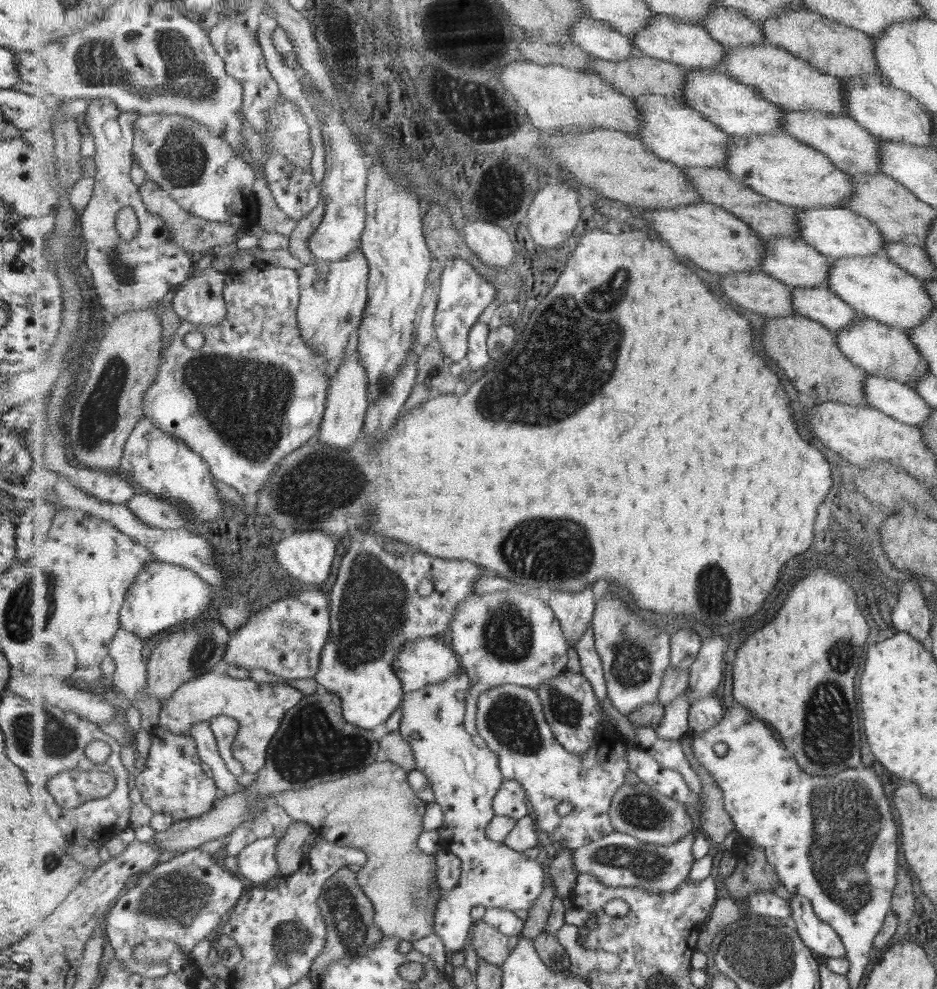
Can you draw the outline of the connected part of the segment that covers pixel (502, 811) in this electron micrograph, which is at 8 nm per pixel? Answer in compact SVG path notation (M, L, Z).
M505 779L494 798L497 815L508 816L519 820L532 813L527 789L522 782Z

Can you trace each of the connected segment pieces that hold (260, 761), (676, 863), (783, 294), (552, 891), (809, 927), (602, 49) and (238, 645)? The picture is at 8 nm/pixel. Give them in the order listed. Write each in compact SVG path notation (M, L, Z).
M222 668L209 671L200 677L192 678L181 686L169 698L162 702L158 725L167 727L178 735L189 735L193 725L201 721L209 721L219 715L236 718L240 724L240 732L233 743L234 757L243 762L244 772L258 774L268 761L269 746L284 721L288 710L303 700L302 690L290 684L256 684L253 679L233 678Z
M699 829L686 834L679 844L658 846L642 842L640 838L617 830L599 841L583 847L572 848L575 856L575 870L581 874L593 874L599 882L614 887L641 887L652 893L673 892L686 882L696 861L693 845Z
M761 269L723 274L721 284L725 294L747 308L747 313L768 317L797 314L793 302L794 287Z
M551 882L551 884L544 889L536 905L533 906L533 908L529 908L525 926L523 926L523 933L521 933L522 938L535 940L545 932L547 920L549 920L551 908L553 908L553 900L557 897L559 897L558 890L553 882Z
M794 895L789 901L793 909L795 929L818 957L830 959L848 956L848 950L840 934L815 914L811 901L801 895Z
M583 18L581 21L577 21L577 23L571 25L571 35L571 40L579 44L585 52L596 58L603 58L611 62L622 62L628 58L633 58L634 55L641 55L643 53L636 48L630 34L615 30L607 21Z
M303 592L293 598L274 600L256 612L232 637L224 661L251 670L263 668L288 681L316 678L321 653L332 632L332 602L323 592Z

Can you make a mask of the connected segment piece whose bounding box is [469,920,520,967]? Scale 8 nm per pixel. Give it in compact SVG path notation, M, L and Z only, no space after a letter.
M484 920L474 926L472 934L469 943L474 947L474 954L501 967L520 941L519 937L509 937Z

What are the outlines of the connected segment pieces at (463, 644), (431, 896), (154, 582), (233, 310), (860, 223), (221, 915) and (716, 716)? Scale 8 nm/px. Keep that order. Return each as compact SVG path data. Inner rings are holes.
M498 590L491 594L472 594L460 608L455 610L454 621L448 633L447 640L459 656L461 666L469 675L471 686L465 696L465 732L471 736L478 734L477 713L478 699L493 688L503 685L530 687L537 691L546 680L557 678L567 671L569 662L569 646L564 635L564 628L556 617L549 602L543 602L539 597L526 596L521 592Z
M389 759L381 762L374 762L372 765L367 766L361 772L357 774L352 774L339 780L332 780L331 782L324 782L316 784L311 788L303 790L284 790L279 794L275 794L273 801L279 803L293 818L295 821L303 821L306 823L311 823L311 826L315 829L315 832L321 833L325 836L327 840L333 843L338 843L345 847L354 847L361 849L365 854L367 862L362 869L356 874L357 882L359 886L366 893L366 896L371 900L373 906L375 907L375 924L383 932L384 936L401 939L401 936L427 936L429 934L435 933L435 924L437 920L435 919L435 914L437 914L437 905L441 902L441 896L443 896L443 891L437 881L437 858L436 856L431 856L419 847L419 837L420 834L424 832L423 830L423 816L425 816L425 810L427 806L423 800L419 799L417 792L411 788L409 784L409 771L405 770L401 765L391 762Z
M153 561L136 576L128 588L127 600L120 612L123 628L142 639L171 630L171 626L200 621L211 614L213 590L194 570L175 563Z
M271 268L271 270L245 269L244 271L227 274L224 288L224 299L228 308L226 320L217 326L200 327L192 322L180 319L176 332L172 336L170 345L164 348L159 366L159 376L155 384L145 396L145 417L150 418L161 430L171 433L177 439L185 442L193 452L200 454L210 466L217 480L235 488L239 494L259 494L265 483L274 475L280 462L295 450L299 450L305 443L311 441L320 432L320 425L327 410L330 382L327 376L328 358L318 355L299 330L297 322L297 306L299 306L299 274L293 268ZM203 331L204 343L199 349L193 350L185 344L185 334Z
M847 207L800 208L798 217L800 218L801 238L834 260L877 254L881 252L885 243L878 226L870 218L861 216Z
M193 849L183 852L165 863L147 871L138 876L125 893L121 896L111 912L103 920L103 927L106 932L106 938L115 950L117 959L126 962L126 967L137 973L137 959L133 956L135 944L138 941L147 939L175 941L189 956L191 950L203 939L212 939L213 932L221 929L230 912L234 910L237 904L237 898L241 898L245 888L241 880L233 880L231 872L226 868L221 868L219 862L209 854L200 849Z
M718 694L697 699L690 709L690 728L692 734L708 731L712 726L720 723L726 709Z

